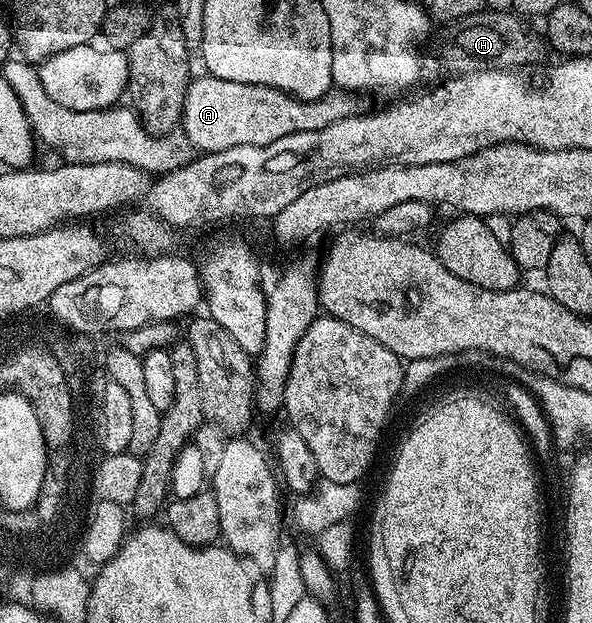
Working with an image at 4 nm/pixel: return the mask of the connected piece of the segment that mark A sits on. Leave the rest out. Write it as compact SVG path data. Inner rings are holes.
M203 76L204 78L193 77L188 84L188 91L184 97L184 116L182 119L182 134L187 138L189 146L197 151L213 154L214 152L222 152L226 148L234 148L238 144L254 144L255 146L265 146L266 144L274 144L274 140L282 140L282 136L290 136L294 132L306 132L307 130L317 130L318 128L326 128L328 124L334 124L343 118L351 118L357 113L358 107L351 93L348 92L329 92L322 95L318 100L313 102L299 102L297 98L292 98L288 94L282 93L281 90L275 90L269 86L259 86L258 84L238 84L234 80L222 80L221 78L213 78L211 76Z

